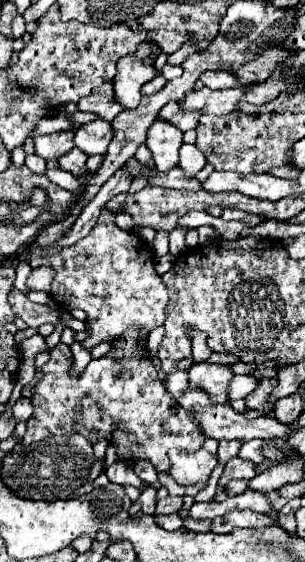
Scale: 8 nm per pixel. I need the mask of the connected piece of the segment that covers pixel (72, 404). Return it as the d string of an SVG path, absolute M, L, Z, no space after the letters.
M130 329L126 337L116 341L106 357L92 359L86 367L82 377L70 377L68 369L72 365L72 351L68 345L58 343L50 351L50 361L42 367L42 379L36 385L36 393L32 397L34 413L28 419L28 429L22 439L22 445L30 445L34 441L46 439L50 435L68 435L68 433L84 433L92 443L96 439L108 439L112 445L120 449L122 461L134 461L134 459L150 459L152 465L158 471L168 471L168 449L184 449L184 451L196 451L204 443L204 435L200 433L200 427L196 425L196 419L192 419L192 413L176 405L176 399L166 391L162 381L158 379L158 373L152 365L152 361L140 361L140 357L134 357L136 353L136 337L138 333Z

